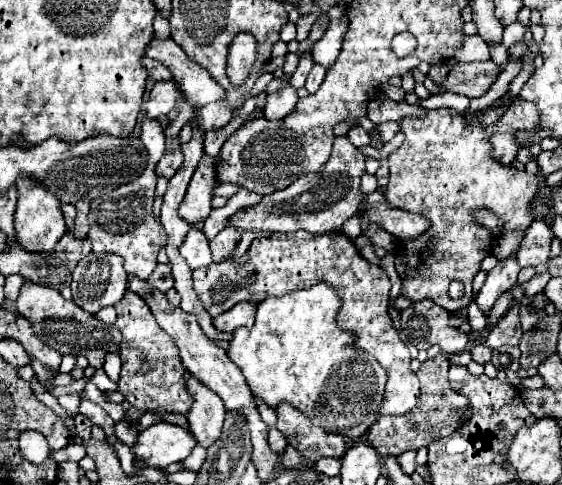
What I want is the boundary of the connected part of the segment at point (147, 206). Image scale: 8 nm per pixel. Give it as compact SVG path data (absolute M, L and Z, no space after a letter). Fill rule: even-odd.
M146 116L142 120L140 130L140 142L144 144L148 152L148 168L130 184L124 184L116 188L110 194L100 196L90 206L90 232L88 240L92 242L94 252L114 252L124 258L124 270L128 274L140 276L146 280L154 268L156 268L156 256L158 250L166 244L166 232L162 224L152 214L152 202L154 202L154 188L156 188L156 162L164 154L164 130L158 124L156 118Z

